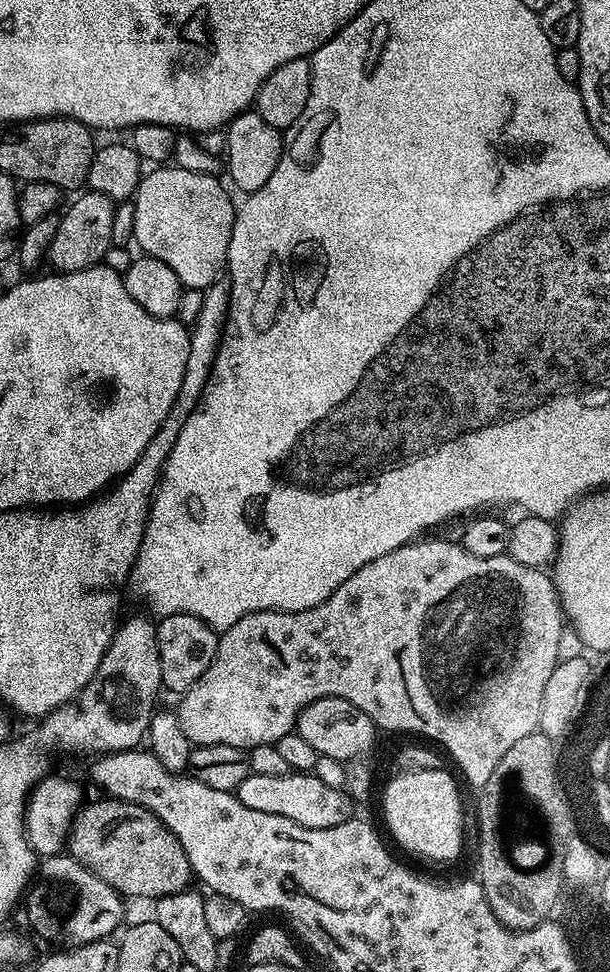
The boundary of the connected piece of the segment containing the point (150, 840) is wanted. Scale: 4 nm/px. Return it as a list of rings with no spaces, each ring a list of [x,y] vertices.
[[[103,798],[98,804],[91,804],[91,802],[85,803],[81,807],[80,812],[77,814],[76,819],[72,822],[72,835],[68,838],[68,848],[71,855],[75,856],[76,860],[82,865],[86,866],[92,872],[98,874],[98,878],[102,878],[102,882],[106,882],[114,889],[115,892],[119,892],[121,897],[129,898],[128,896],[137,896],[140,900],[150,900],[150,902],[156,902],[160,897],[176,895],[179,892],[183,892],[189,885],[193,883],[194,877],[192,874],[192,867],[190,862],[186,858],[186,850],[182,850],[182,842],[178,842],[178,838],[174,838],[174,834],[162,823],[156,815],[150,810],[146,810],[142,806],[137,804],[128,804],[125,800],[117,800],[115,798]]]

